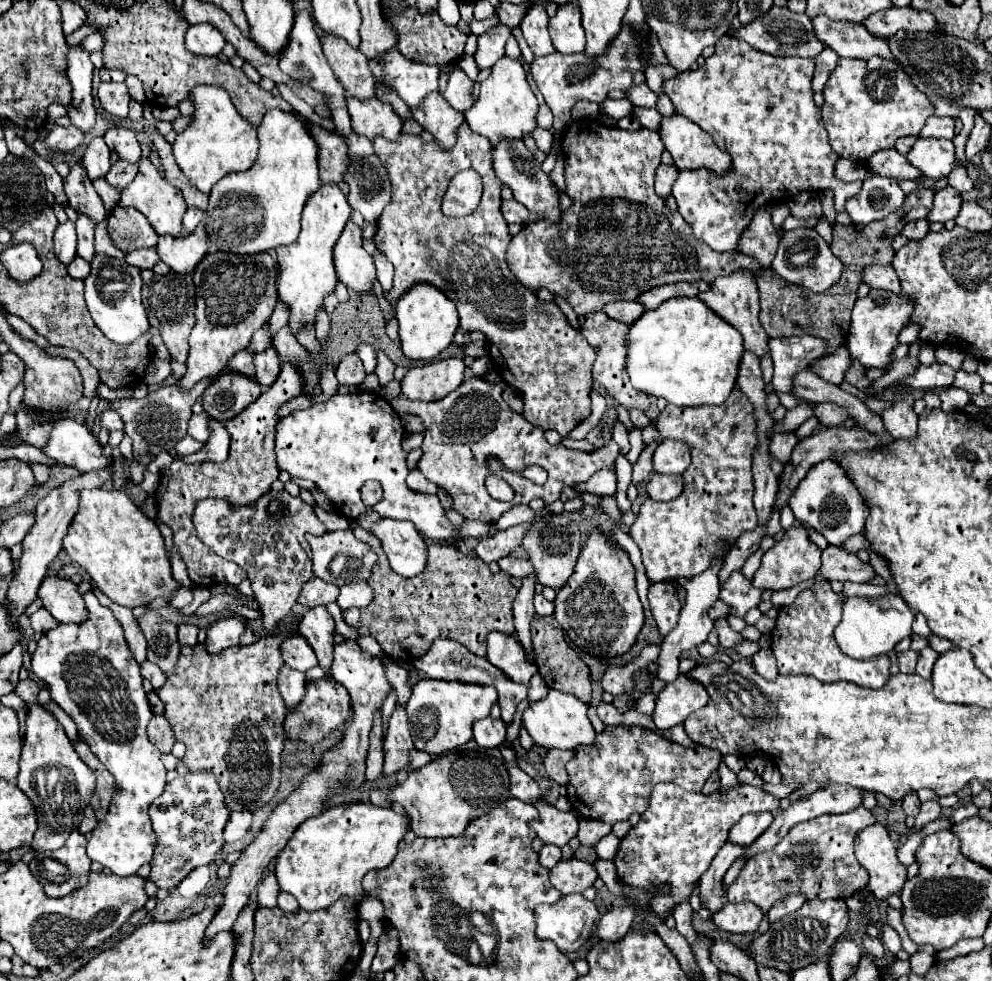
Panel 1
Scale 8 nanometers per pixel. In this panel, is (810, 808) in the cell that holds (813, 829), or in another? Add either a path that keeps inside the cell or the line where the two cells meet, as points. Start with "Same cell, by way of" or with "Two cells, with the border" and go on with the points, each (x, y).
Two cells, with the border (743, 867), (746, 861), (753, 856), (775, 848), (793, 826), (817, 818), (817, 816), (844, 814), (863, 806)

